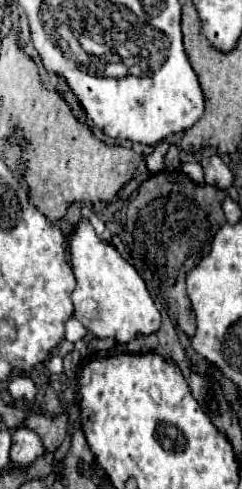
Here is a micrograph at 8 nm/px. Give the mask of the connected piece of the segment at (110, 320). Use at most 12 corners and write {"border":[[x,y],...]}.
{"border":[[81,220],[75,318],[129,344],[159,332],[143,278]]}

